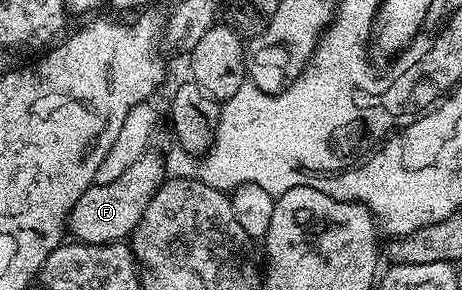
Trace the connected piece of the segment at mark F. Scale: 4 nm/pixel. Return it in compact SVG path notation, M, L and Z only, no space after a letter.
M147 150L135 162L131 162L131 166L127 166L127 170L123 170L115 182L95 182L69 211L67 228L71 236L73 232L72 239L83 244L115 244L132 237L135 226L139 226L143 218L143 210L147 210L151 198L166 179L164 162L153 150Z

